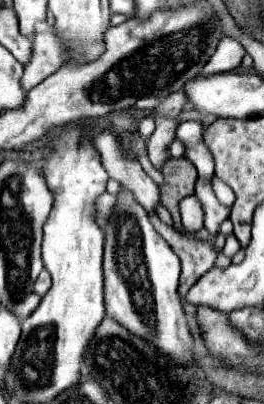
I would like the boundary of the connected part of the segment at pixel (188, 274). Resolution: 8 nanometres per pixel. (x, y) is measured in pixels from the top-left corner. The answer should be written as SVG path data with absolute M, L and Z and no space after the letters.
M153 216L153 224L155 224L155 230L163 236L163 240L171 244L171 250L179 252L179 260L181 260L179 294L185 296L187 290L195 284L195 280L199 280L199 276L203 276L213 268L217 250L213 248L213 242L197 242L181 236L179 232L163 224L157 216Z

